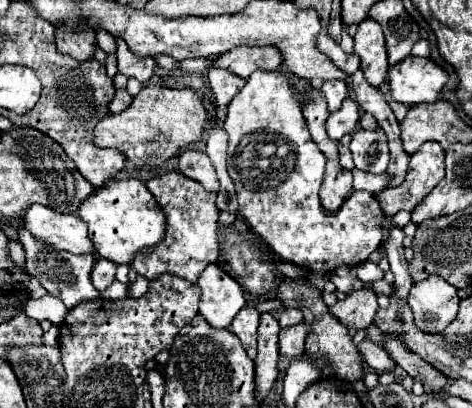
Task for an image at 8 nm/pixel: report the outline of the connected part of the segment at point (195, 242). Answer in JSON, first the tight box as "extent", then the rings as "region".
{"extent":[130,171,220,283],"region":[[[178,171],[160,173],[146,181],[146,187],[158,201],[160,209],[166,215],[166,235],[154,249],[142,249],[136,253],[130,267],[146,277],[156,279],[164,273],[182,277],[186,281],[196,283],[206,265],[214,263],[220,255],[220,241],[218,241],[218,207],[216,207],[216,193],[202,189],[202,185],[190,177],[184,177]]]}

